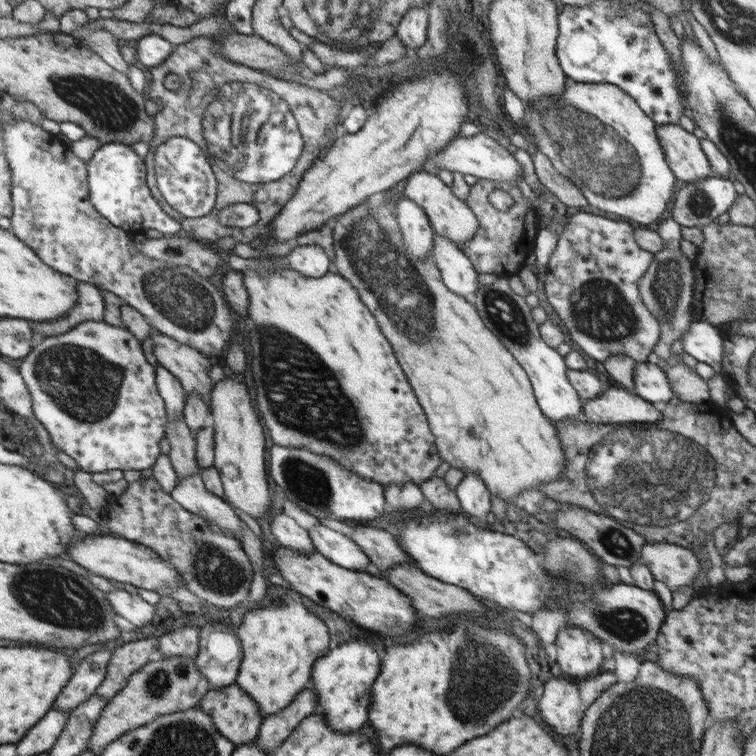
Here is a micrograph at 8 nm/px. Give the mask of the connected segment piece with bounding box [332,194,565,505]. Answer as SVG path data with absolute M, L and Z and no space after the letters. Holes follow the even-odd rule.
M376 194L344 215L337 216L334 219L332 261L338 272L357 287L361 300L377 317L425 412L434 412L434 416L438 416L438 408L462 408L462 404L474 404L474 410L470 410L470 428L474 428L474 437L460 426L444 424L442 416L442 424L438 424L436 434L433 434L438 452L448 464L464 474L480 475L489 491L504 499L507 505L514 504L522 490L537 489L538 485L561 477L565 469L565 452L557 430L542 416L537 398L532 394L533 384L528 374L496 334L486 328L478 309L470 304L470 300L445 285L432 257L421 261L407 249L397 206L395 198ZM480 448L490 452L480 458Z

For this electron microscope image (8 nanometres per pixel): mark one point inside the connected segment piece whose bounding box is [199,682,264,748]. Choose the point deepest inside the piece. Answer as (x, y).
(238, 715)

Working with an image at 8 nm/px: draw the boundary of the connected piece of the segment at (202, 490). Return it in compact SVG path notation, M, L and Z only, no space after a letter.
M202 474L179 477L178 486L172 495L184 508L242 537L242 518L234 512L232 504L226 498L207 489Z

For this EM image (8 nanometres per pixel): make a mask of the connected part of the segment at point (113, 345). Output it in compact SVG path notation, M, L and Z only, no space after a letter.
M86 321L79 324L70 332L61 334L60 336L51 336L41 339L37 342L35 349L23 360L22 375L25 377L26 383L30 388L30 393L34 396L34 410L38 413L38 418L45 424L46 429L52 434L54 443L61 448L66 454L77 461L77 464L85 471L108 472L110 470L146 470L153 468L162 455L163 438L168 439L168 426L171 418L169 417L169 408L166 400L162 397L158 385L158 370L154 368L144 354L142 341L128 328L124 329L120 326L108 324L105 321Z

